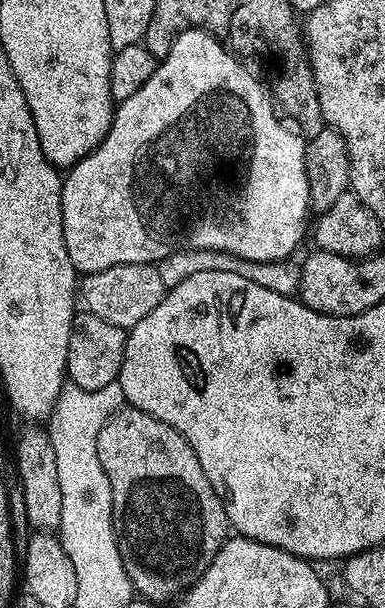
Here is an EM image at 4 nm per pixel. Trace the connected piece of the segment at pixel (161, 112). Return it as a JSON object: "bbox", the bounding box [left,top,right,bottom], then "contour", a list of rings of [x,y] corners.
{"bbox":[62,30,312,275],"contour":[[[183,30],[177,38],[172,39],[168,55],[157,61],[156,71],[150,76],[150,80],[146,80],[146,84],[142,84],[142,88],[138,88],[138,92],[134,92],[130,100],[115,107],[112,126],[106,132],[102,144],[98,144],[98,148],[91,150],[82,161],[73,164],[62,178],[62,220],[66,248],[77,272],[85,275],[102,272],[118,264],[155,264],[179,249],[217,250],[242,260],[258,262],[283,262],[295,255],[295,250],[304,238],[304,229],[307,226],[309,229],[310,226],[308,212],[310,213],[312,198],[308,170],[304,163],[306,142],[291,125],[288,127],[280,123],[281,115],[265,83],[263,86],[239,61],[243,62],[217,35],[206,30]]]}

